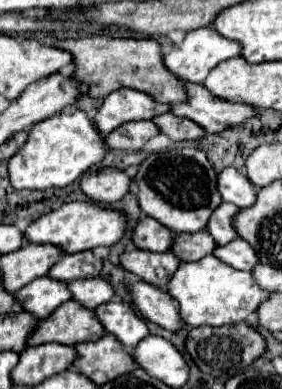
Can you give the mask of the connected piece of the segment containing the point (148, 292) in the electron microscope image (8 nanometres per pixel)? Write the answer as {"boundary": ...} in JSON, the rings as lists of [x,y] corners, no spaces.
{"boundary":[[[128,282],[126,284],[134,308],[142,314],[142,318],[166,328],[180,330],[182,322],[178,316],[178,302],[170,298],[164,290],[148,284],[148,282]]]}

